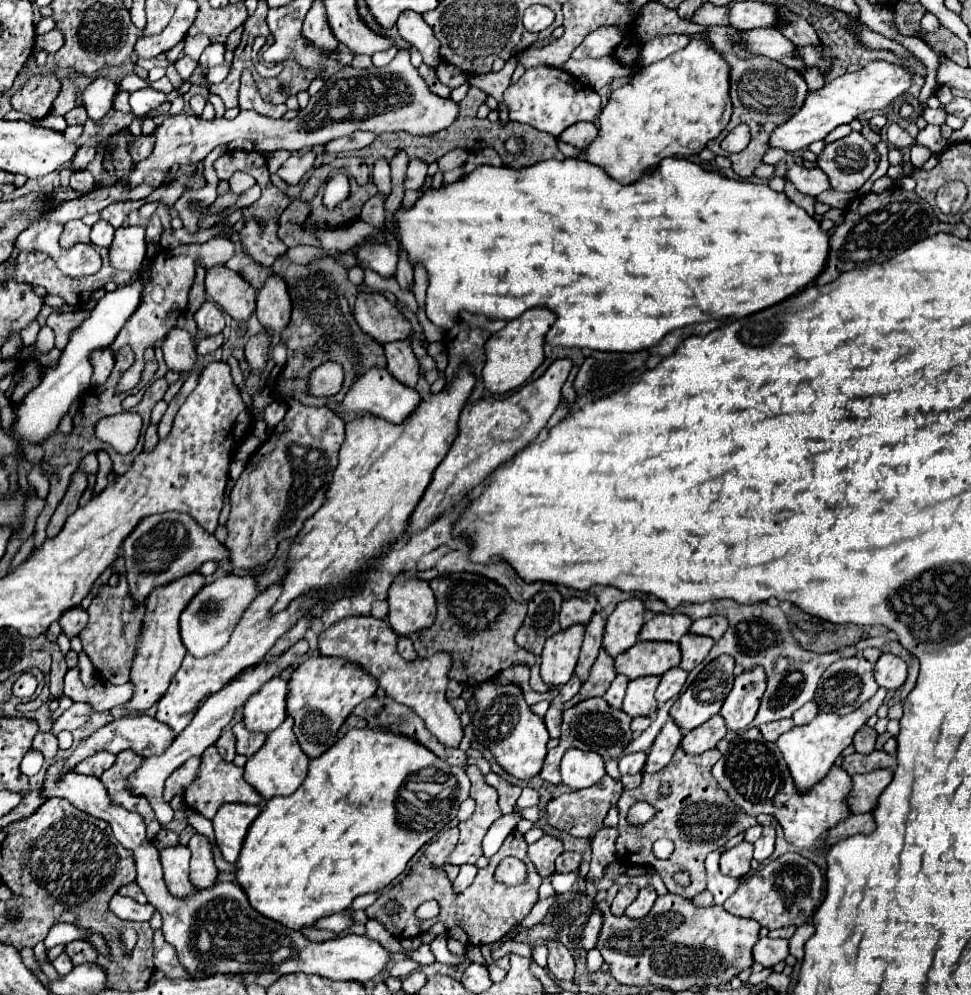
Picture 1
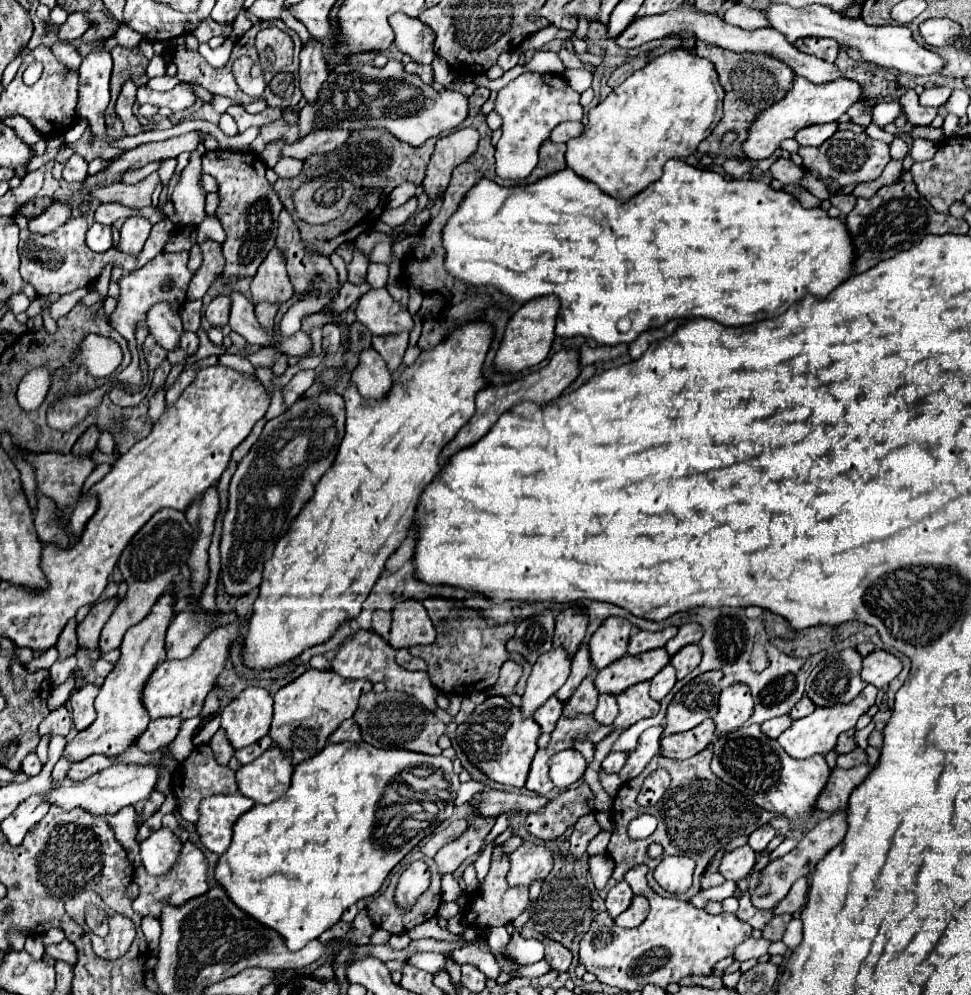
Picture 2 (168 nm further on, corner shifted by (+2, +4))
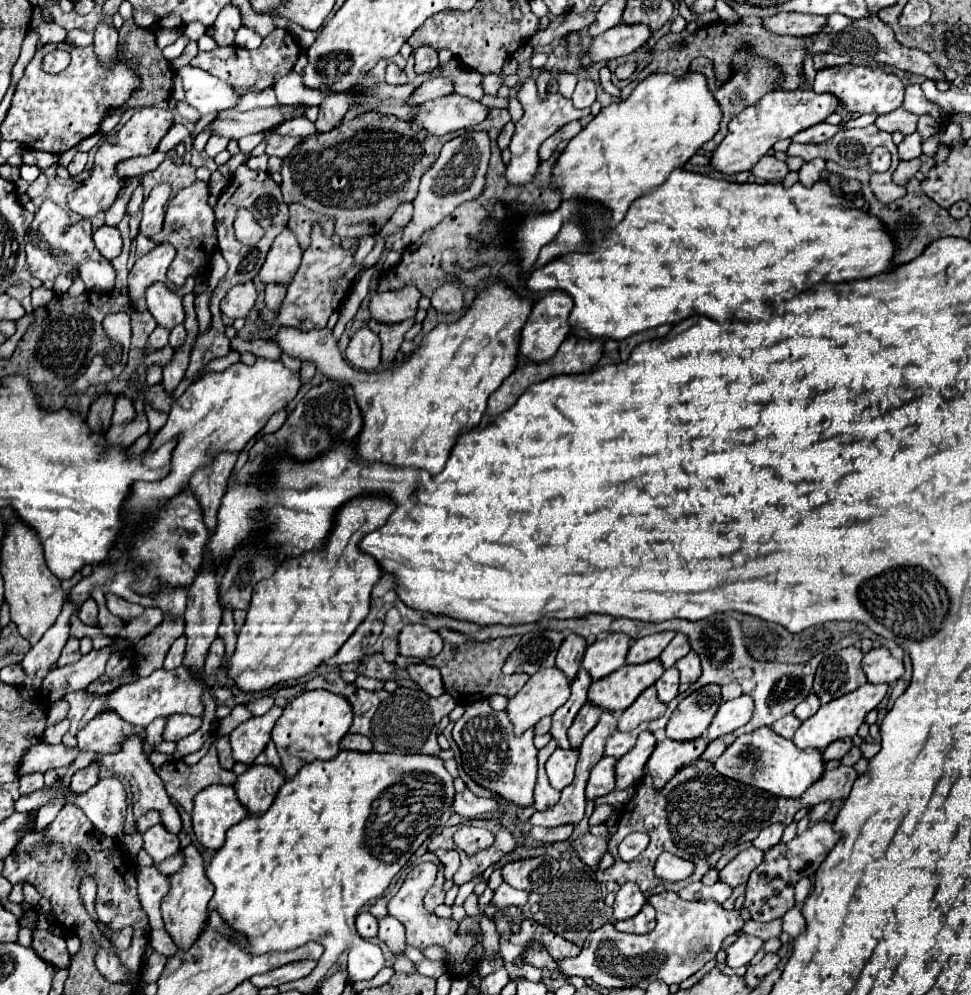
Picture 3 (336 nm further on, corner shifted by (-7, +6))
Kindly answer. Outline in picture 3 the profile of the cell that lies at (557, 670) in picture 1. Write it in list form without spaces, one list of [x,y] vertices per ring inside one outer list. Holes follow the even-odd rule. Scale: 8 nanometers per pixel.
[[[545,668],[533,674],[523,690],[519,690],[507,704],[515,734],[533,728],[541,718],[553,716],[569,698],[569,682],[557,668]]]

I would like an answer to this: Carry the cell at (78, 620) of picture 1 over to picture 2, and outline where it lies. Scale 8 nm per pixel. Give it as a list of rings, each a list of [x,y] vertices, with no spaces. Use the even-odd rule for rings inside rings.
[[[68,620],[66,628],[62,630],[62,636],[56,642],[60,658],[66,658],[78,650],[78,640],[76,640],[76,620]]]

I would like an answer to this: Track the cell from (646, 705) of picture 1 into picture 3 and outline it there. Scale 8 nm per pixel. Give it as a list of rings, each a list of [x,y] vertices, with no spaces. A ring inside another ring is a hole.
[[[651,686],[627,708],[627,712],[619,714],[617,728],[621,732],[629,732],[629,730],[637,728],[641,722],[661,718],[665,714],[665,710],[667,710],[667,706],[663,702],[659,702],[659,698],[655,694],[655,688]]]

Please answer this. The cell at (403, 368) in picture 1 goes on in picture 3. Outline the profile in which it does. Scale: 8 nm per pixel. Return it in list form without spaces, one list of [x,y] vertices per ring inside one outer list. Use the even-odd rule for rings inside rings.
[[[373,318],[369,320],[369,328],[381,338],[383,342],[383,352],[381,352],[381,362],[383,364],[391,364],[399,352],[399,346],[403,342],[403,336],[405,332],[413,326],[415,320],[403,320],[399,324],[381,324],[381,322],[375,322]]]

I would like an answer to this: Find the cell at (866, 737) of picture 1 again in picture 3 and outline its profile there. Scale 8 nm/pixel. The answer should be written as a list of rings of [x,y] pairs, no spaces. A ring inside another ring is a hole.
[[[843,738],[843,740],[835,740],[831,746],[827,746],[827,750],[823,750],[823,762],[829,762],[829,760],[839,760],[843,758],[843,754],[853,746],[851,738]]]

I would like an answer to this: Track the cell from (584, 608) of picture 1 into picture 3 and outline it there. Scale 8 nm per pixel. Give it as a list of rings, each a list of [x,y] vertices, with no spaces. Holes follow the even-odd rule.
[[[567,636],[565,642],[561,644],[559,648],[559,654],[557,654],[557,668],[567,676],[567,680],[571,682],[575,678],[575,674],[579,672],[579,666],[581,666],[581,658],[585,654],[585,638],[581,636]]]

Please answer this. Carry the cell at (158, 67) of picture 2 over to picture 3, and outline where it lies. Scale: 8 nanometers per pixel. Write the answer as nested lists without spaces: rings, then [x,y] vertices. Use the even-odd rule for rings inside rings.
[[[183,34],[177,42],[173,42],[171,46],[167,46],[167,48],[163,50],[163,56],[165,56],[167,60],[175,60],[175,58],[179,58],[181,52],[183,52],[183,48],[187,46],[187,42],[189,42],[189,38]]]

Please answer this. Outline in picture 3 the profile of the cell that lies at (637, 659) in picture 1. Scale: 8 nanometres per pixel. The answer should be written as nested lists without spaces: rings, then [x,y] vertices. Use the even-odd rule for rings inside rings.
[[[659,660],[645,664],[625,664],[613,674],[593,682],[587,694],[587,702],[609,712],[623,712],[645,688],[653,686],[661,674],[663,668]]]

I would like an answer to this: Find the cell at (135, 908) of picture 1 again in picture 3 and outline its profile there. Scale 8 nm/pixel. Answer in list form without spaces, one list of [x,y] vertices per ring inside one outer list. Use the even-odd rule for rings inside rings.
[[[189,844],[183,850],[183,854],[185,854],[185,866],[177,874],[169,876],[171,890],[161,902],[161,914],[163,914],[165,926],[169,928],[167,934],[173,938],[177,948],[189,950],[199,938],[199,934],[203,932],[203,926],[207,924],[207,904],[213,896],[213,884],[205,876],[205,866],[199,850],[193,844]]]

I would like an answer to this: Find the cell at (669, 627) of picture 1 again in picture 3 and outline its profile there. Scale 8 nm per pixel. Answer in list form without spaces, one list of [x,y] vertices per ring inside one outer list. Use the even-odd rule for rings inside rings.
[[[661,632],[655,636],[645,636],[641,640],[635,640],[627,652],[627,664],[645,664],[665,650],[665,646],[673,640],[675,632]]]

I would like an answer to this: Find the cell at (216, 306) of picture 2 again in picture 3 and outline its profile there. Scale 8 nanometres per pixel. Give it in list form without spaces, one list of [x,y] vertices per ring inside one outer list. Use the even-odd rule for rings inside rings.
[[[253,282],[233,286],[221,302],[221,312],[229,318],[245,318],[257,300],[257,288]]]

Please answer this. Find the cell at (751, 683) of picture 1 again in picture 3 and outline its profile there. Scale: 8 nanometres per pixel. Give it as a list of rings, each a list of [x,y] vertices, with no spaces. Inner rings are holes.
[[[739,696],[735,700],[723,702],[711,722],[711,726],[707,728],[707,736],[709,740],[715,740],[723,734],[735,732],[737,728],[745,726],[753,716],[753,698],[751,696]]]

